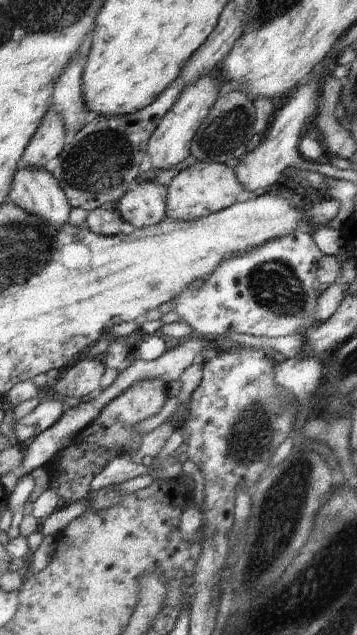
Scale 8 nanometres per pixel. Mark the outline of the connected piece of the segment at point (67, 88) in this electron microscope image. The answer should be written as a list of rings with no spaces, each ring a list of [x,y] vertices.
[[[74,56],[69,66],[65,68],[61,74],[60,79],[57,80],[56,88],[53,90],[52,106],[58,111],[61,119],[64,121],[65,127],[68,131],[82,130],[88,120],[94,120],[99,114],[92,113],[85,105],[84,85],[82,79],[84,76],[84,68],[80,62],[86,63],[85,59],[80,56]]]

